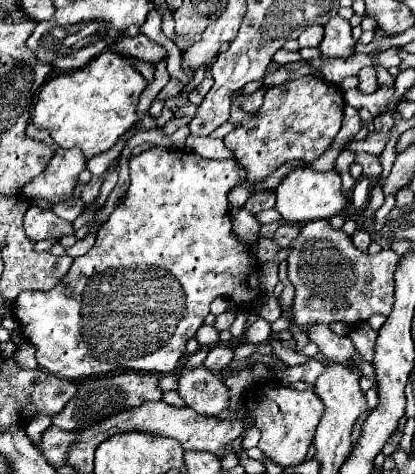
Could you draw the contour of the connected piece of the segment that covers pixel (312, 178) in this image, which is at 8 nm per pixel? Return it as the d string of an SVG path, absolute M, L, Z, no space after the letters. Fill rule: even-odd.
M293 169L277 187L275 209L287 223L307 223L315 219L331 219L339 215L347 205L347 197L341 191L341 177L337 171L315 173L311 169Z

